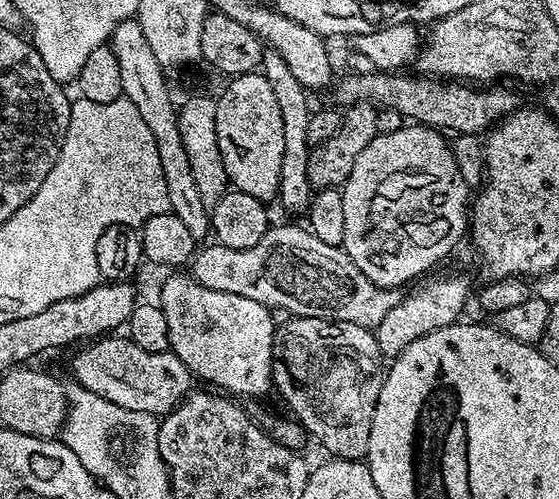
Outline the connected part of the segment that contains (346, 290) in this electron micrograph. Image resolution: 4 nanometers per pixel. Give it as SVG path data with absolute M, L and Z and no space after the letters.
M268 226L265 237L253 249L229 249L210 245L196 250L189 271L196 283L205 289L233 293L240 301L260 303L263 309L280 307L289 309L295 317L317 317L333 322L349 321L353 325L375 328L393 305L405 297L402 290L378 287L353 265L342 247L325 245L317 241L306 226Z

